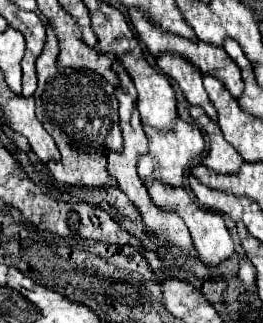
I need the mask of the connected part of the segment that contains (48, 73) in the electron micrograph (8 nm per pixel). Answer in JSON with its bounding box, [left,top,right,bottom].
[35,17,123,187]

